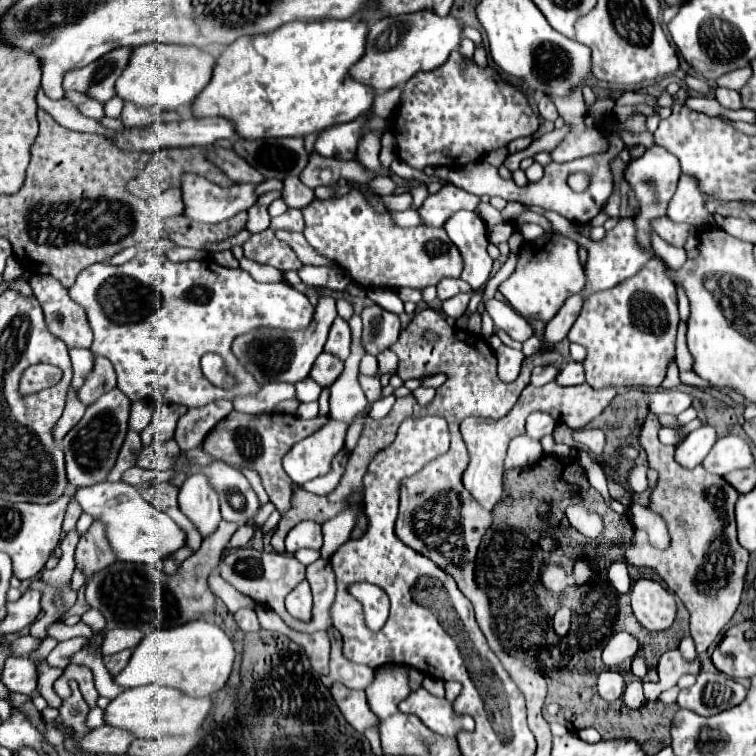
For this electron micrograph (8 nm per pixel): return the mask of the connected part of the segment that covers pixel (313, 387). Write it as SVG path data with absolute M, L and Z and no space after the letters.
M305 378L303 382L299 382L297 386L297 398L299 398L299 402L315 402L315 400L319 400L319 394L321 394L321 386L315 382L315 380L311 380L311 378Z

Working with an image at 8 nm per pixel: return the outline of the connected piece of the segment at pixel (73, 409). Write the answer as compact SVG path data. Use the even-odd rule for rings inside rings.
M69 390L69 398L67 398L67 406L65 406L65 412L63 412L63 416L57 420L57 424L53 426L55 430L53 430L53 440L57 440L57 444L63 440L63 436L83 418L83 414L85 414L85 408L83 408L83 404L79 404L79 400L77 400L77 396L73 396L73 390Z

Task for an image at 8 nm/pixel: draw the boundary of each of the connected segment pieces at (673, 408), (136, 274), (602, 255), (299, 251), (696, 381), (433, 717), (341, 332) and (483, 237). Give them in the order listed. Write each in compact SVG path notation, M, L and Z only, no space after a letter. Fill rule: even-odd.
M657 388L649 394L649 408L653 414L681 414L683 410L687 410L693 402L693 396L687 394L687 392L681 392L677 388L673 390L663 390L663 388Z
M141 252L141 254L137 254L133 260L121 264L121 266L93 264L93 266L85 268L85 270L77 276L73 288L69 286L67 292L69 292L69 296L71 296L79 306L83 306L85 312L87 312L91 330L93 330L93 334L95 334L95 340L93 340L91 350L93 350L95 354L105 356L105 358L111 360L111 364L113 364L113 368L115 368L115 372L117 372L117 388L119 388L121 392L125 392L129 400L145 400L153 397L153 402L173 402L173 404L183 404L183 406L187 406L187 408L201 408L201 406L207 406L207 404L211 404L211 402L215 402L215 400L221 400L221 398L225 398L225 400L235 400L237 396L257 394L257 392L261 390L261 384L259 384L259 382L255 380L255 376L235 358L235 354L233 354L233 350L231 350L233 340L235 340L237 336L243 336L243 334L251 332L251 330L263 330L263 328L303 330L303 328L307 328L307 324L311 324L313 314L315 314L315 308L313 308L313 304L309 302L309 298L307 298L303 292L299 292L297 288L293 288L293 286L289 286L289 284L285 284L285 282L273 282L273 284L271 284L271 282L257 282L257 280L253 280L251 274L247 274L245 270L241 270L241 268L237 268L237 270L223 268L223 266L219 266L219 264L213 262L213 260L171 262L171 260L167 260L165 254L157 254L157 252ZM151 288L155 288L155 290L161 294L161 296L159 296L159 298L161 298L159 304L153 302ZM205 352L217 352L217 354L221 354L221 356L225 358L227 368L229 368L229 370L237 376L237 380L239 380L239 386L237 386L237 388L233 388L233 390L221 390L221 388L213 386L211 382L207 382L207 378L203 376L203 372L201 372L201 368L199 368L199 360L201 360L201 356L203 356Z
M545 212L545 218L551 222L553 232L557 232L557 234L561 234L561 236L565 236L565 238L575 240L577 244L585 246L587 252L589 252L589 258L587 258L587 264L585 264L585 288L579 292L583 300L587 300L587 298L589 298L591 294L595 294L595 292L609 290L609 288L621 284L623 280L635 276L635 274L653 258L651 250L647 250L647 248L643 248L643 246L639 244L639 240L637 240L637 228L635 228L635 224L633 224L631 218L623 218L623 220L621 220L611 232L607 232L607 236L605 236L603 240L599 240L599 242L593 242L593 240L589 240L589 238L585 238L585 236L581 236L581 234L576 234L575 224L571 224L567 218L563 218L563 216L555 214L555 212Z
M277 230L275 234L277 234L279 240L287 242L293 248L293 252L297 254L297 258L301 258L301 262L305 262L305 264L321 264L321 266L331 264L331 262L323 260L317 252L313 252L313 248L307 244L303 234L299 234L299 232L285 232L285 230Z
M693 370L689 372L679 372L679 378L683 384L689 384L689 386L697 386L697 388L709 388L711 384L707 384L703 378L699 378Z
M423 686L399 704L405 714L416 715L429 730L455 738L459 732L473 732L475 722L471 716L459 716L445 698L431 695Z
M335 318L331 330L329 330L329 338L325 344L325 352L337 356L339 360L347 360L349 356L349 344L351 344L351 332L349 332L349 324L343 318Z
M457 212L447 220L445 230L451 242L459 248L463 258L461 278L471 284L473 290L485 286L491 274L491 256L487 254L487 228L479 214L475 212Z

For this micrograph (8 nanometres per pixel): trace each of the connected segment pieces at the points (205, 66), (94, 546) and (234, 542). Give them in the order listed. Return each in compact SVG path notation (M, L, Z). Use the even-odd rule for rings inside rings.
M145 44L135 48L131 54L129 66L117 80L117 96L125 102L133 102L143 108L161 108L173 112L185 112L193 106L199 92L209 84L215 58L191 46L173 46L173 44Z
M95 520L77 544L77 550L75 550L77 566L81 566L85 576L89 578L91 572L97 572L99 568L107 568L107 564L113 564L115 558L117 556L111 550L111 544L105 534L105 524Z
M239 528L239 530L233 534L233 538L231 538L231 542L227 544L227 548L247 546L247 542L249 542L251 536L253 536L253 532L255 532L255 528Z

